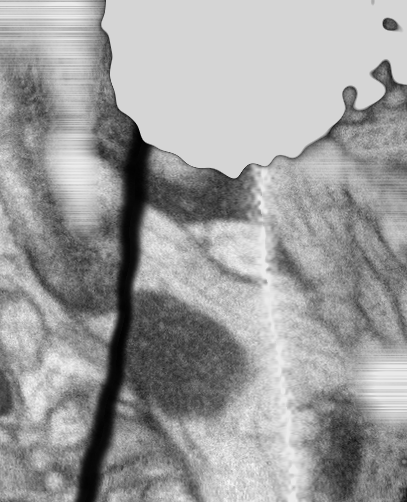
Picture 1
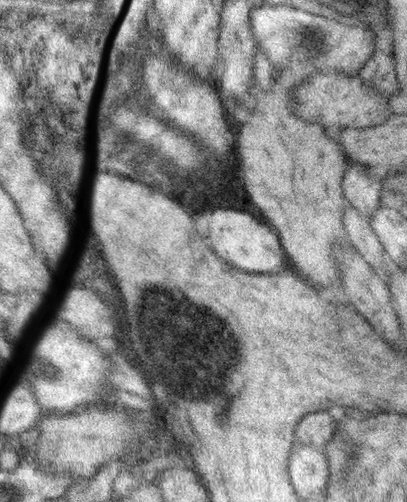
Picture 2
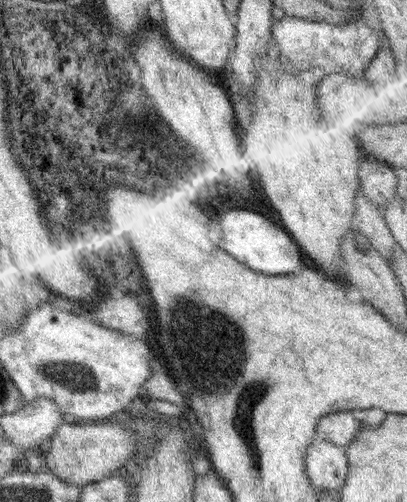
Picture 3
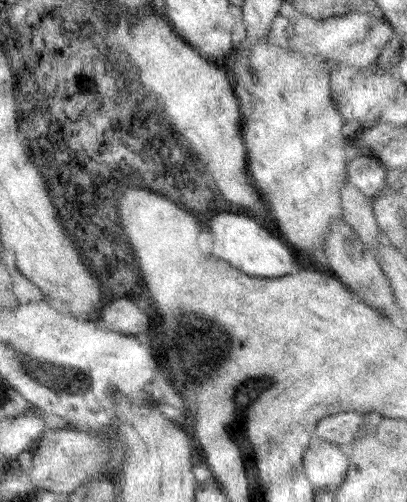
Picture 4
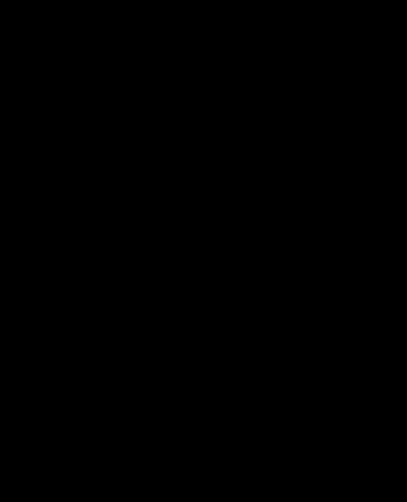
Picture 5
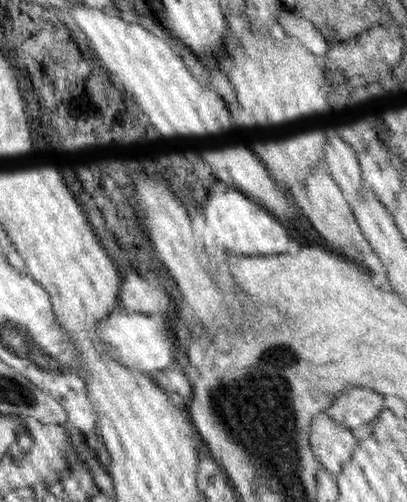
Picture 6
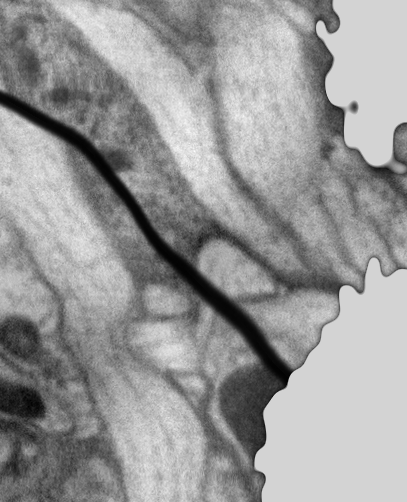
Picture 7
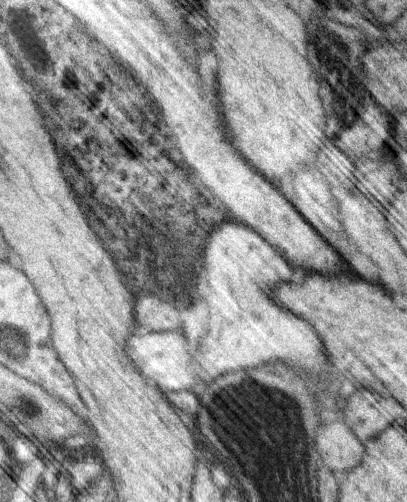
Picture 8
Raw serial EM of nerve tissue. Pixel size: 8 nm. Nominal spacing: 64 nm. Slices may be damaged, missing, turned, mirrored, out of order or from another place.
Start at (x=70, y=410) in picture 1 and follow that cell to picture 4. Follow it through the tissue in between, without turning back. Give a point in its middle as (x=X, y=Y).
(x=11, y=436)

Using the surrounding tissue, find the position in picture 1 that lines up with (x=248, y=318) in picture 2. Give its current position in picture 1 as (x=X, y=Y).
(x=246, y=327)

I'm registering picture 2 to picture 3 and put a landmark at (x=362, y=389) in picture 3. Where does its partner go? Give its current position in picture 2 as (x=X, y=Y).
(x=347, y=389)

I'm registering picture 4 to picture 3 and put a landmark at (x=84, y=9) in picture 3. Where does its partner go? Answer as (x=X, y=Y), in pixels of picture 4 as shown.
(x=90, y=6)

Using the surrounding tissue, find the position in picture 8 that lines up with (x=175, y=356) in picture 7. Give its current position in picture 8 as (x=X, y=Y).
(x=163, y=371)

